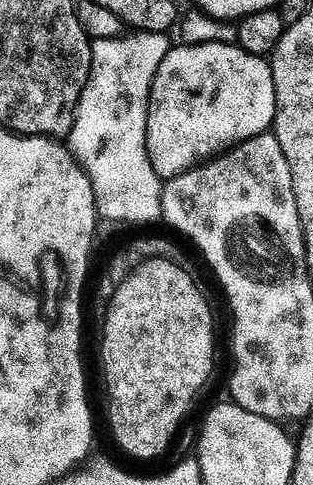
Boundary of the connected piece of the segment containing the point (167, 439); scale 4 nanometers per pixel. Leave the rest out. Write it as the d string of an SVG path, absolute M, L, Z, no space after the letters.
M149 260L144 262L114 291L113 300L109 301L106 312L106 325L102 328L102 372L106 375L106 392L110 395L110 432L114 440L130 456L138 460L154 460L170 448L182 419L190 412L198 391L210 380L214 372L214 316L210 313L210 304L202 297L198 284L186 273L187 269L180 264Z

